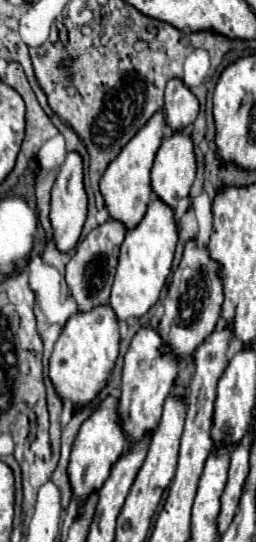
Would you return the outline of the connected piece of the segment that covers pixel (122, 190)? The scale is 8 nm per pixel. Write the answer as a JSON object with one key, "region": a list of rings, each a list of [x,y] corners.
{"region":[[[159,111],[151,117],[151,123],[147,123],[147,127],[143,127],[143,131],[139,131],[139,135],[135,135],[135,139],[131,139],[131,143],[127,143],[127,147],[123,147],[123,151],[117,155],[117,159],[111,161],[111,165],[107,167],[107,171],[99,183],[109,217],[113,221],[119,221],[125,229],[135,229],[147,213],[147,205],[153,197],[151,185],[149,185],[149,173],[153,167],[155,153],[163,141],[163,135],[165,135],[163,111]]]}

